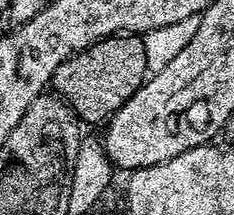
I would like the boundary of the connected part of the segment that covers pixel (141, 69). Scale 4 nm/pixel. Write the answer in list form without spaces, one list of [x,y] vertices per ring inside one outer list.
[[[122,33],[108,35],[87,49],[67,57],[67,61],[55,69],[51,87],[56,94],[68,101],[78,119],[86,124],[104,124],[110,115],[114,115],[145,84],[149,74],[147,49],[143,49],[142,36],[137,33]]]

